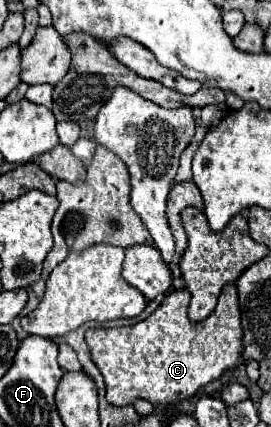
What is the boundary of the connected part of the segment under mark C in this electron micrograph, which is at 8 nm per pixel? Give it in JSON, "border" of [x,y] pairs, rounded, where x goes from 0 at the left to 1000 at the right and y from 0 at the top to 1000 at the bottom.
{"border":[[[830,665],[815,679],[801,721],[771,745],[742,754],[705,754],[690,745],[690,721],[705,689],[690,679],[638,679],[601,712],[528,754],[506,754],[483,768],[336,768],[314,782],[314,796],[336,815],[336,838],[373,867],[395,904],[395,941],[417,951],[469,951],[506,932],[535,932],[572,951],[661,946],[668,937],[705,932],[734,909],[808,890],[830,871],[860,867],[889,843],[889,745],[882,745],[882,703],[867,665]]]}

